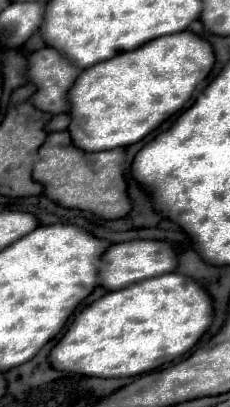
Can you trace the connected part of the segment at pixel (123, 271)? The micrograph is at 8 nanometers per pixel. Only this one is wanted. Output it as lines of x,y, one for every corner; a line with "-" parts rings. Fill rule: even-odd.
130,240
130,242
114,244
108,248
108,254
104,254
104,262
100,262
100,284
108,290
120,290
134,282
174,272
176,266
178,266
178,258
176,258
174,248
168,242
164,242
164,240

